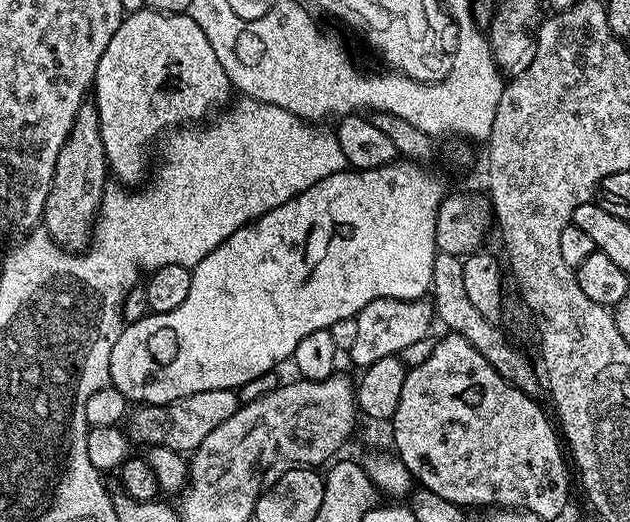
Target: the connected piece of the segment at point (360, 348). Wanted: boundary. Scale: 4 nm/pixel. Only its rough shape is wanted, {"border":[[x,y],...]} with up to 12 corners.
{"border":[[426,298],[369,301],[349,358],[364,369],[429,335]]}

